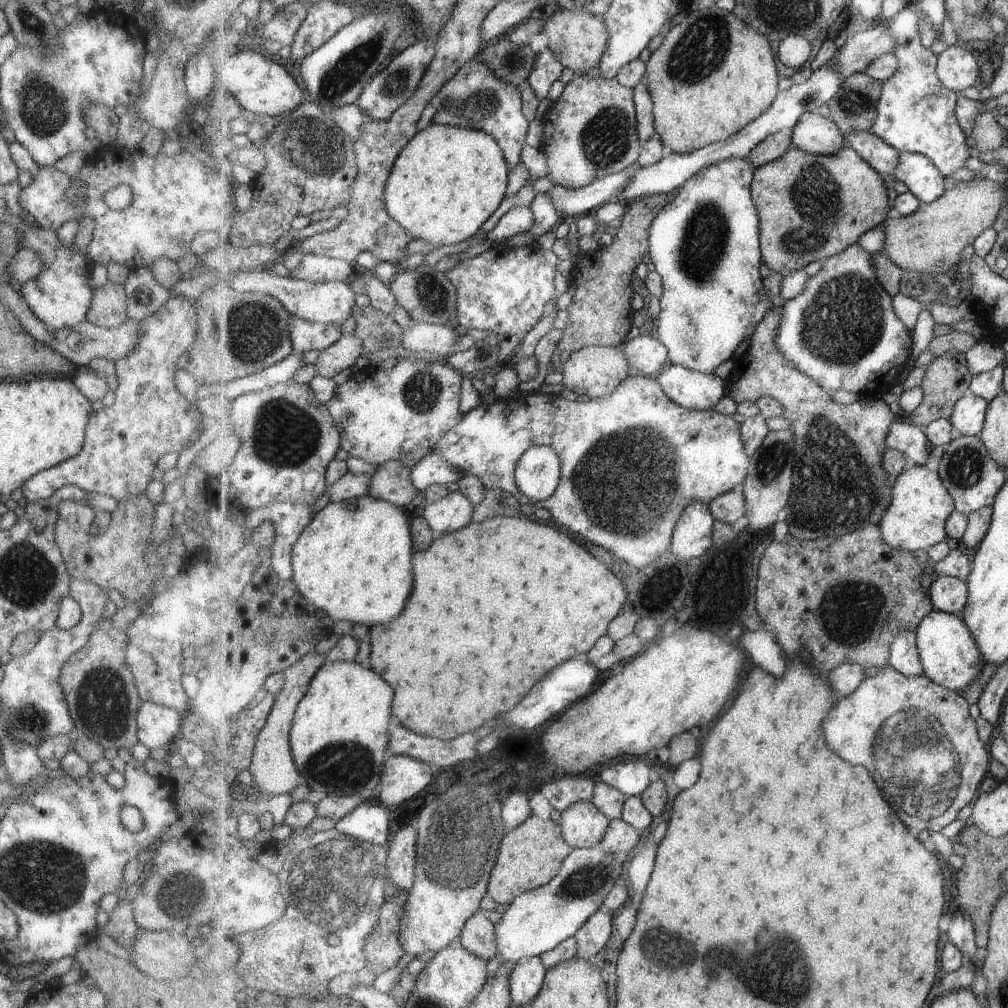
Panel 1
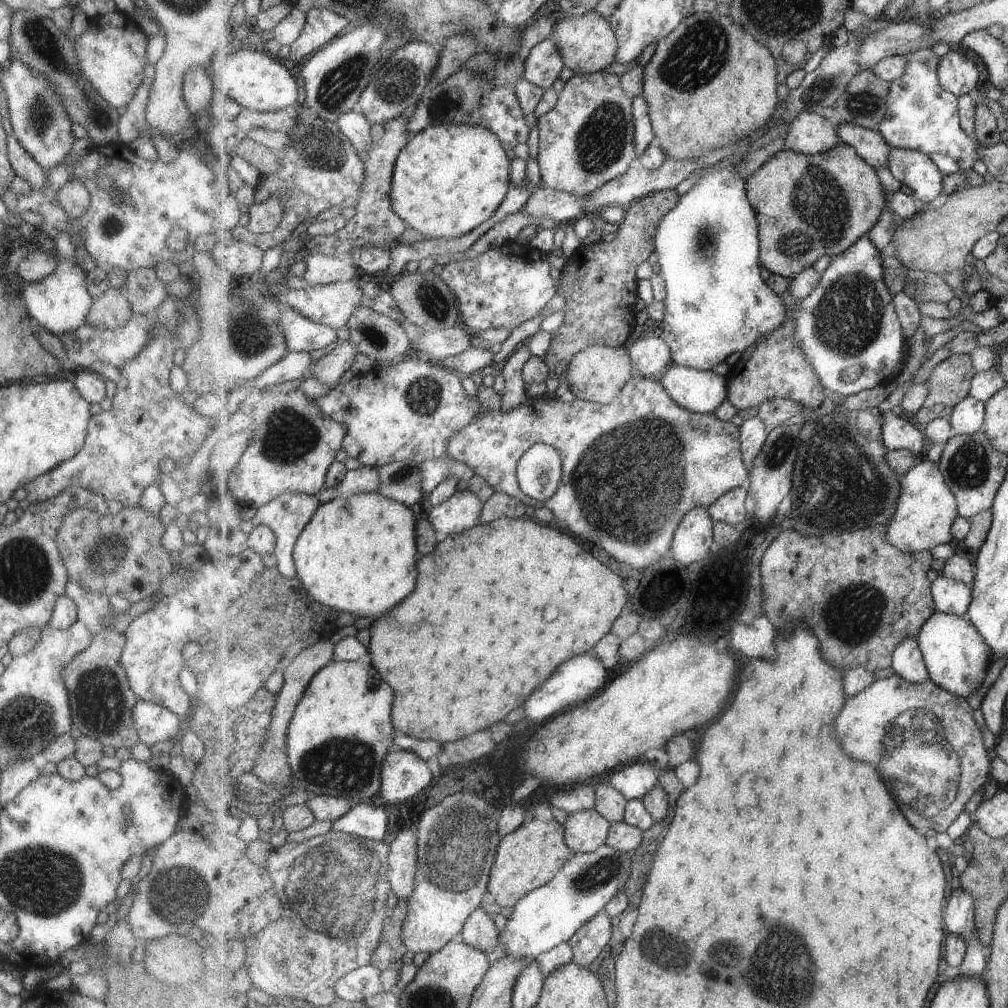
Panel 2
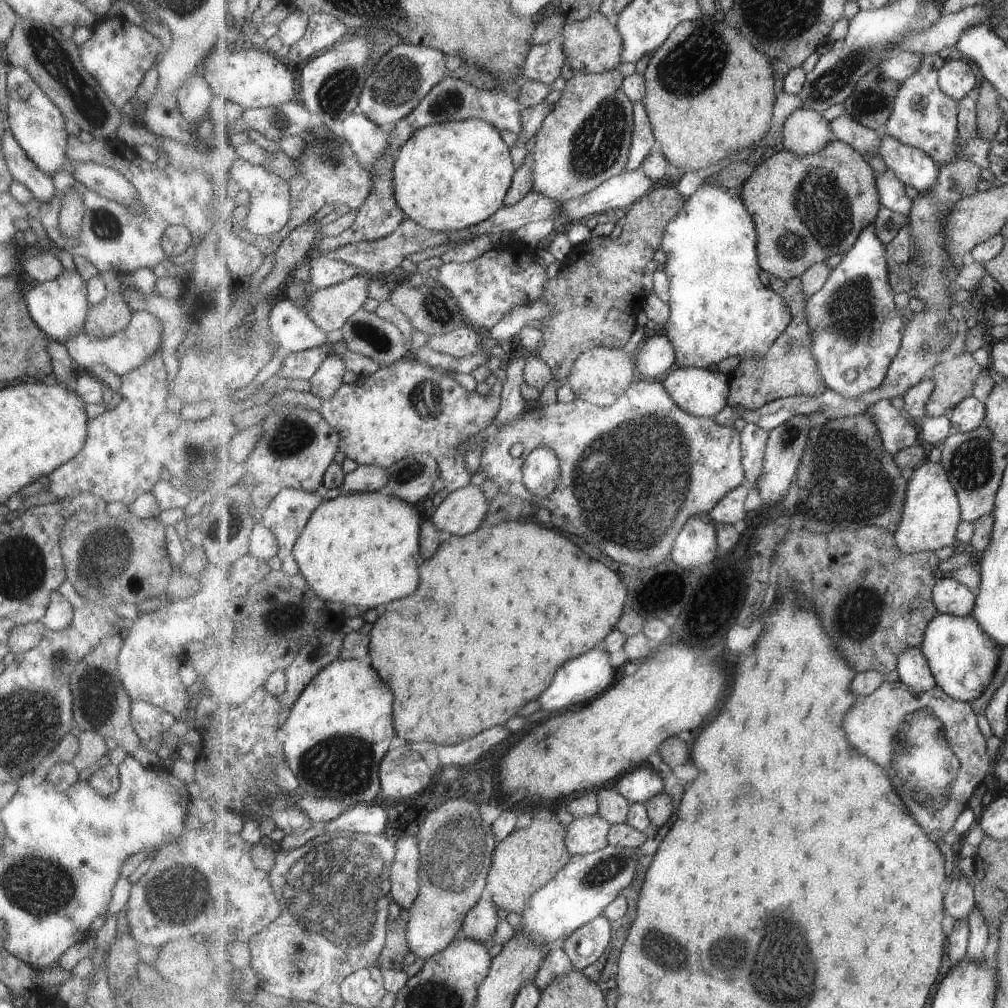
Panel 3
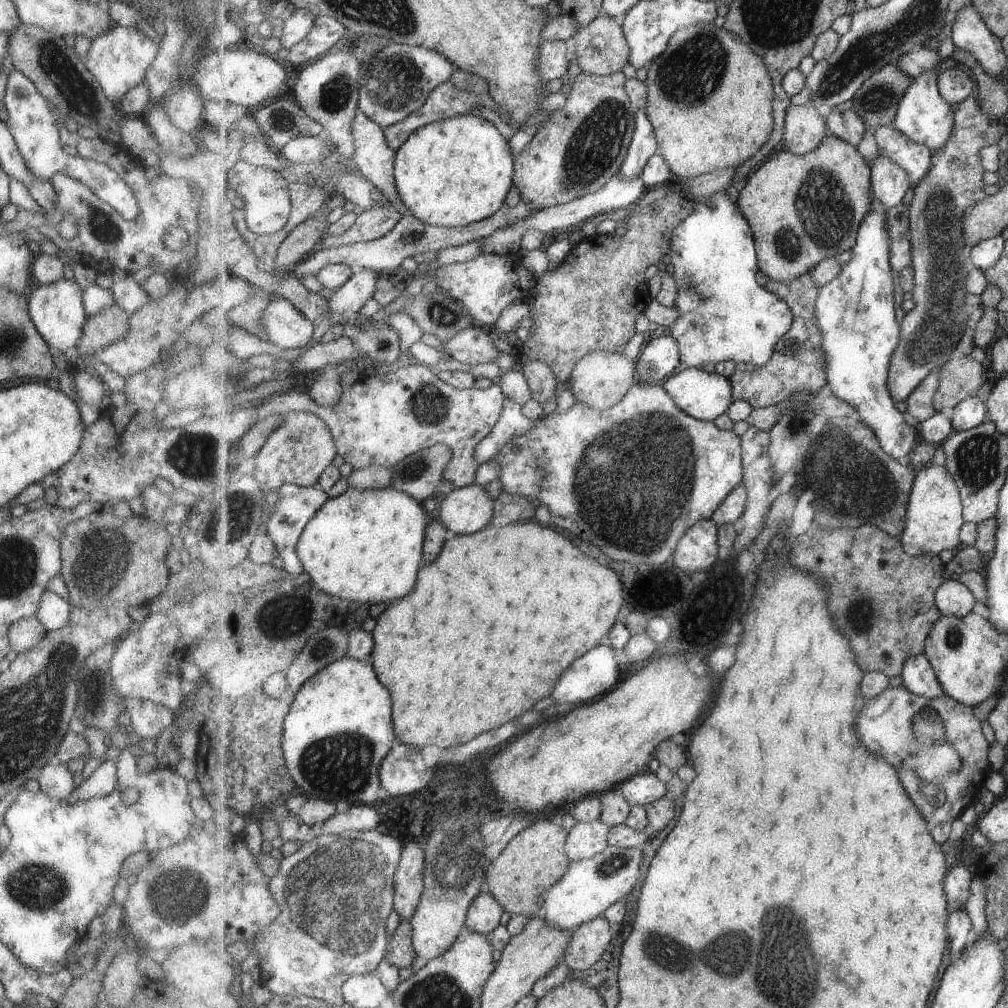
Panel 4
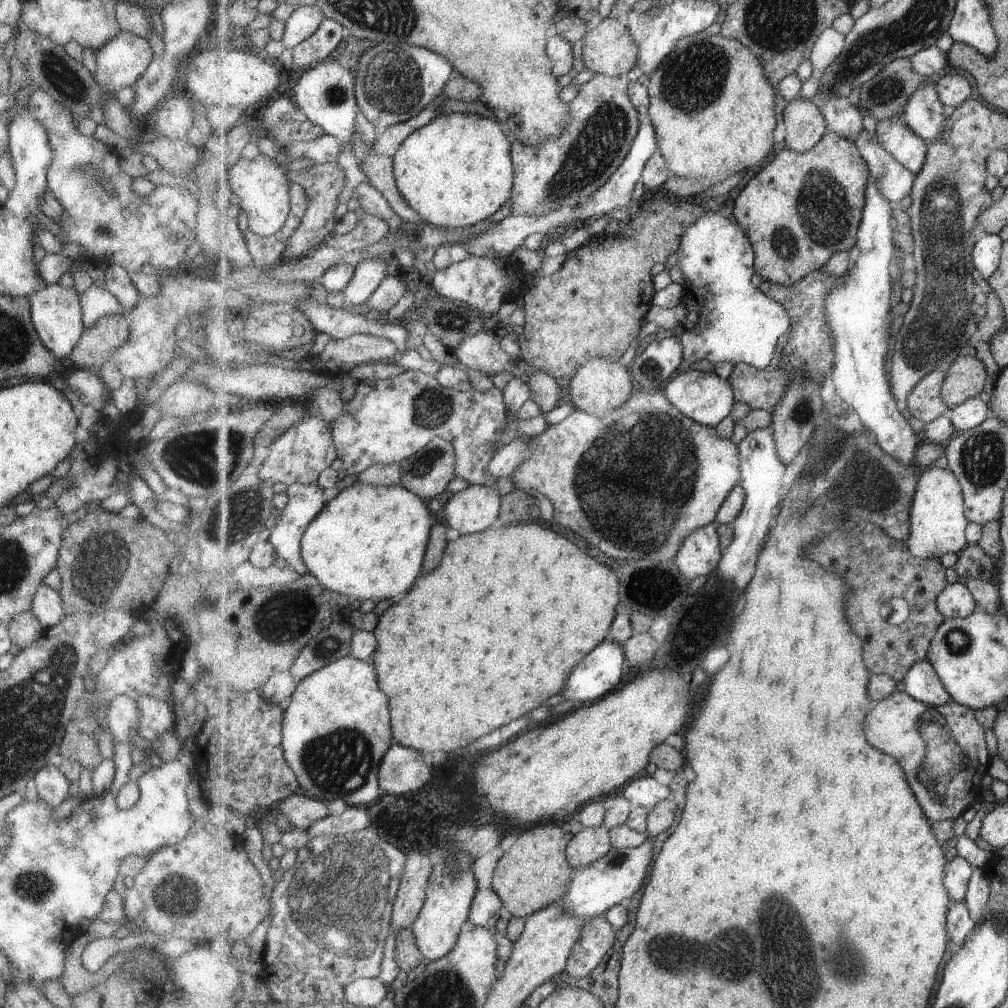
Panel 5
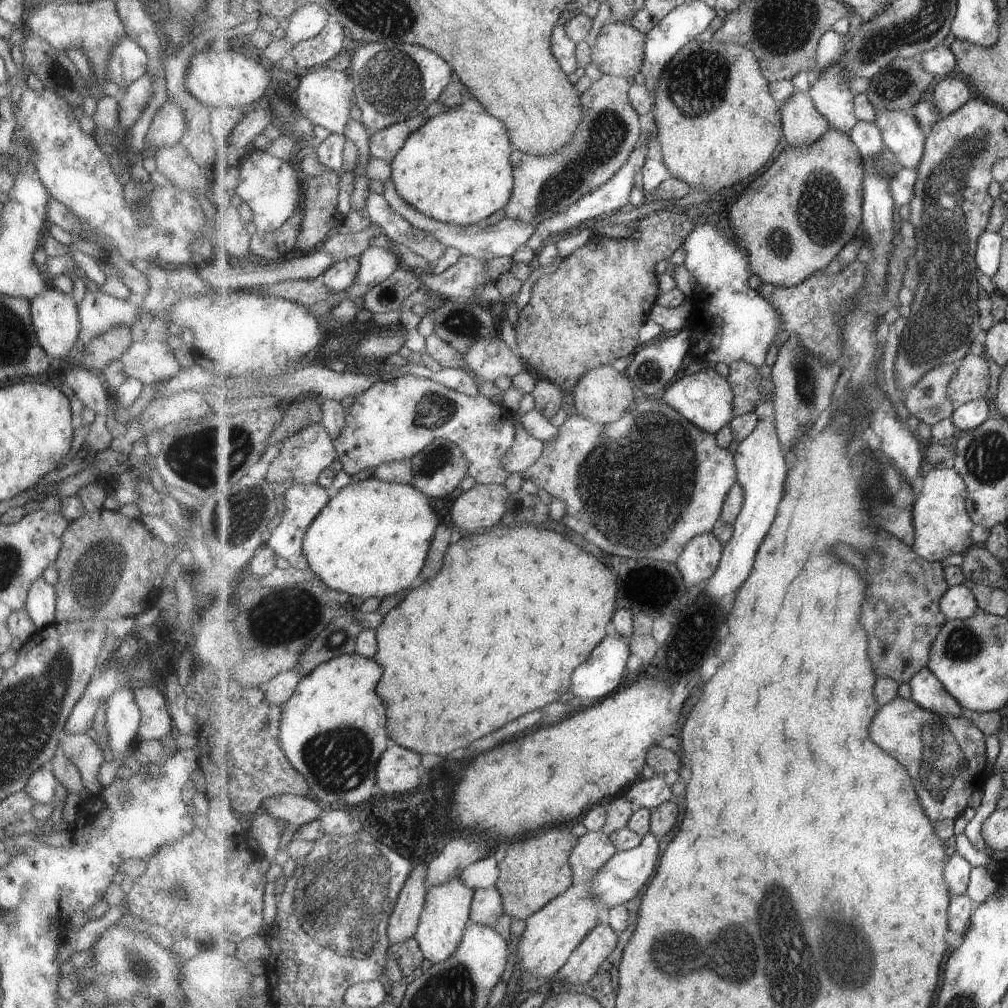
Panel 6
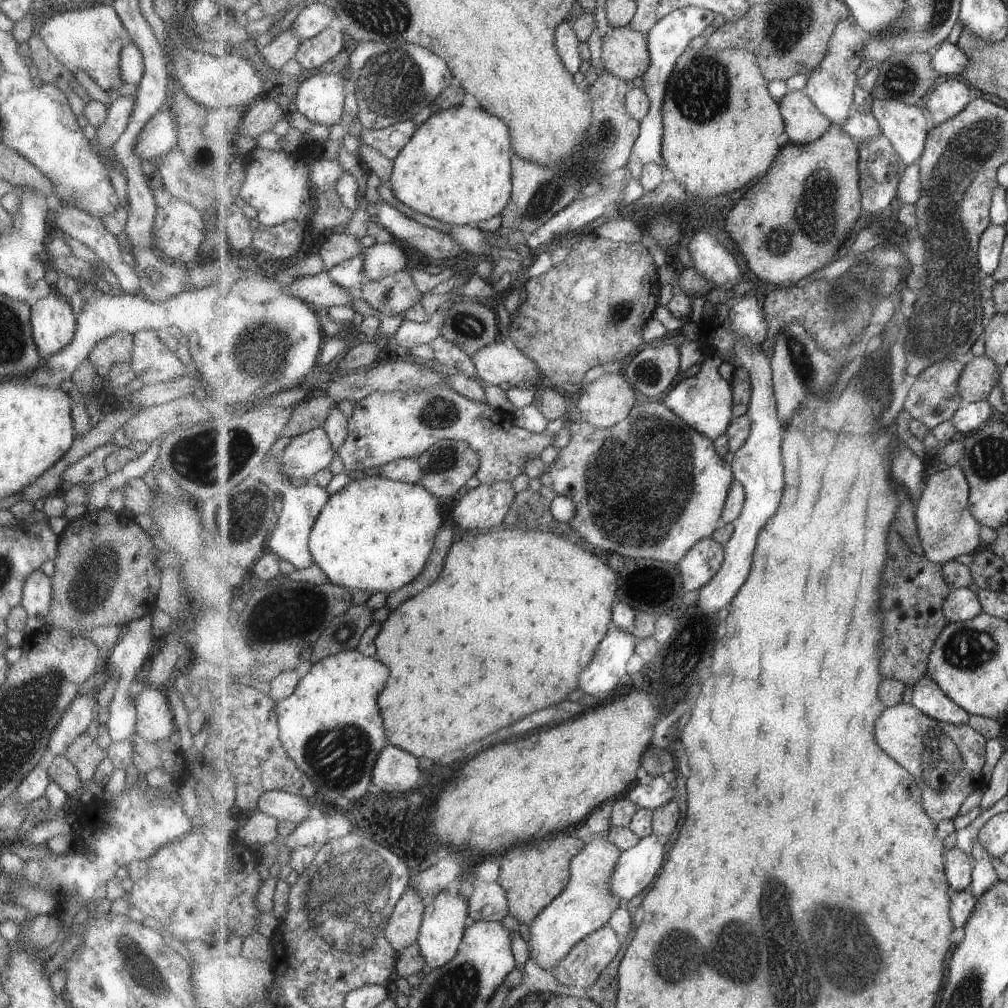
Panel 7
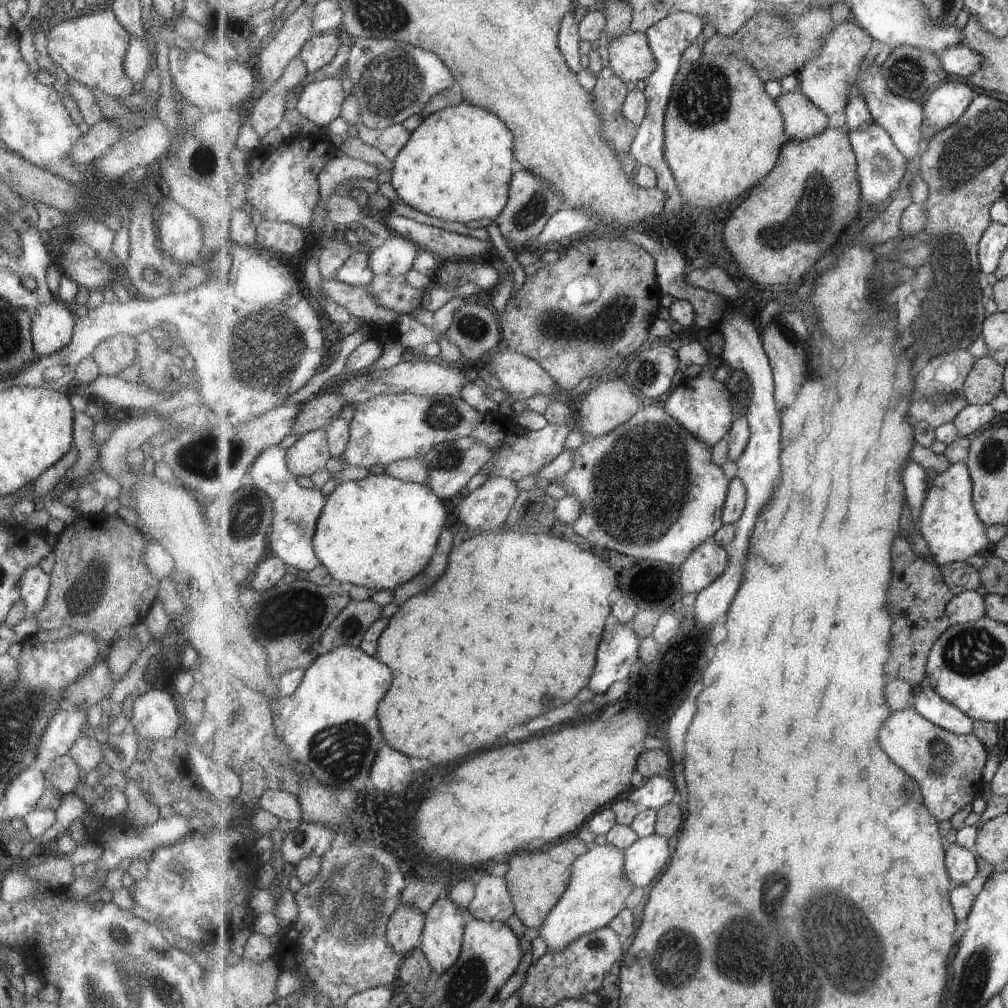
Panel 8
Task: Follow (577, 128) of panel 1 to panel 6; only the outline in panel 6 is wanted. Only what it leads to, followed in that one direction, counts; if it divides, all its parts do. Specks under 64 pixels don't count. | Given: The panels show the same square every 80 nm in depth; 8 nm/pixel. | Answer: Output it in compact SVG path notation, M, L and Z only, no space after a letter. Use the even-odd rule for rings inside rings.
M603 74L589 90L581 94L582 105L586 112L577 134L563 148L551 155L530 155L520 150L512 154L514 165L514 192L504 208L505 216L516 221L534 225L550 219L555 214L565 212L579 198L597 190L610 181L630 159L643 138L639 113L630 101L633 82L623 77Z

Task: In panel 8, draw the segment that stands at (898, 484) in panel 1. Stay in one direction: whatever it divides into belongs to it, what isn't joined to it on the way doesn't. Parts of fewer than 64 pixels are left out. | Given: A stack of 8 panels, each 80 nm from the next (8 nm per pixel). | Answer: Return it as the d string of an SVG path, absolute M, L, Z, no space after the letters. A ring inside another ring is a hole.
M965 463L952 464L949 470L932 476L919 524L919 531L939 565L966 563L971 556L985 556L992 550L988 526L975 508L974 482Z

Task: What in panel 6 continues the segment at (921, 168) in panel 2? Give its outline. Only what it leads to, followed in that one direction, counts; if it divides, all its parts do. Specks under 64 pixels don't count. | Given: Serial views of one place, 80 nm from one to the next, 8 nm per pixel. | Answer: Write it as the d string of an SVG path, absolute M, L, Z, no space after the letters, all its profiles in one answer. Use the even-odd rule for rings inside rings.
M879 109L875 121L887 148L892 150L901 166L917 169L925 154L927 137L917 115L901 109Z

